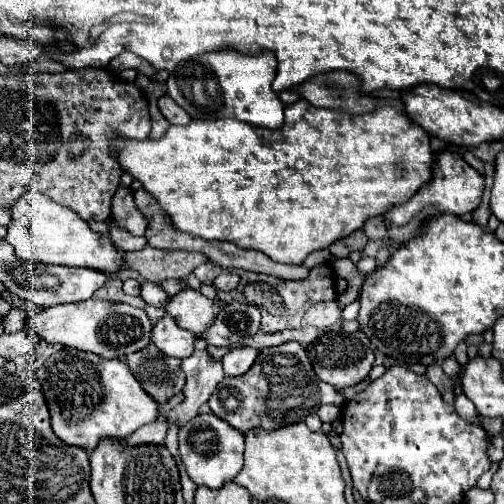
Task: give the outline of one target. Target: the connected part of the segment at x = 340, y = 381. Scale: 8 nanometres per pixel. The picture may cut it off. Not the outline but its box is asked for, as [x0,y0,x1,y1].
[307,332,373,390]

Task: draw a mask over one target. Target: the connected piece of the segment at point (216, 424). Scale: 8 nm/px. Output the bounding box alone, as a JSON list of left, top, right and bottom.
[179,412,245,490]

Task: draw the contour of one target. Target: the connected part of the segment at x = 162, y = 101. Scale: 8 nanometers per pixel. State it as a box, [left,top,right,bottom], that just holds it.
[159,94,191,126]

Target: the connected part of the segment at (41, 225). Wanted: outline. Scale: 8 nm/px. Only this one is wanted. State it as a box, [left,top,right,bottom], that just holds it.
[7,192,125,274]

